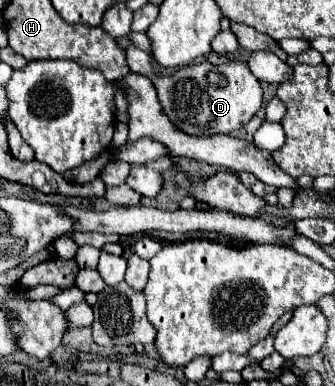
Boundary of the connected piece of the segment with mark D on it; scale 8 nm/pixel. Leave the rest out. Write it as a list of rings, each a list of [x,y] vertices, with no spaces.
[[[131,45],[127,47],[127,65],[133,73],[145,75],[153,81],[157,99],[163,107],[163,113],[175,123],[175,127],[187,135],[229,135],[241,129],[249,119],[259,111],[263,103],[263,91],[257,77],[249,71],[245,61],[231,59],[229,63],[213,65],[209,61],[193,63],[175,71],[173,75],[155,75],[151,55],[143,49]]]

